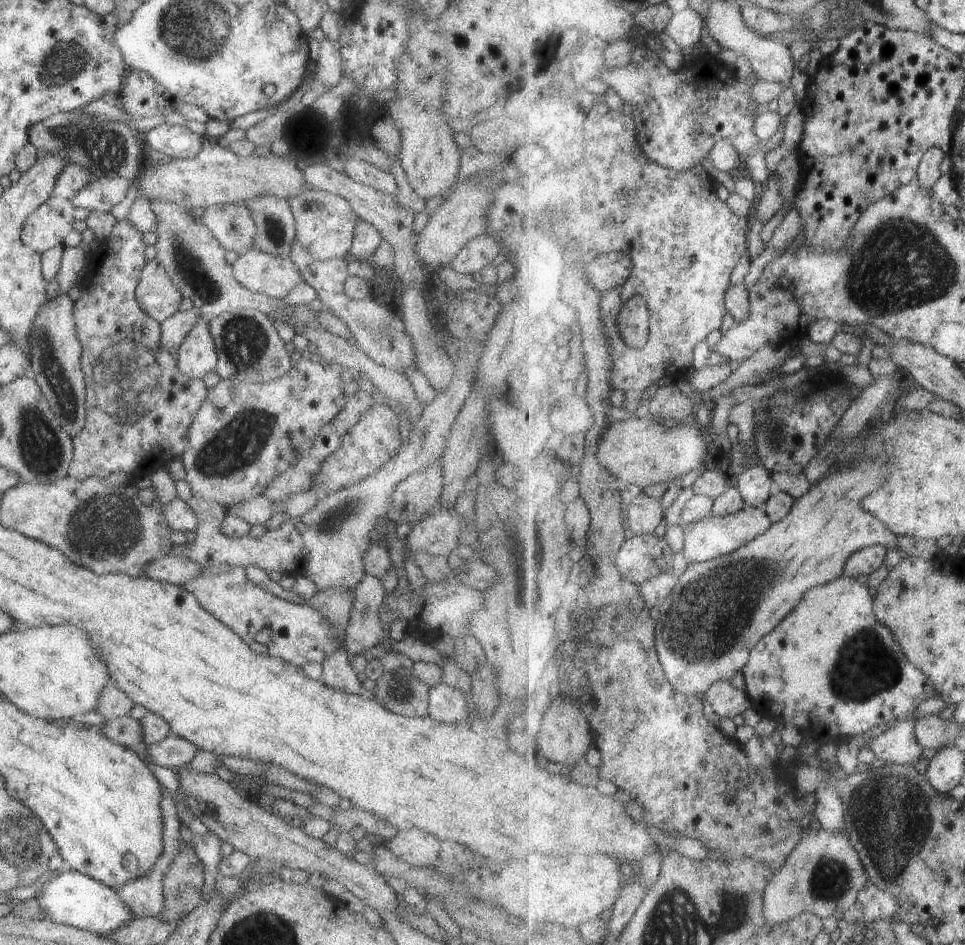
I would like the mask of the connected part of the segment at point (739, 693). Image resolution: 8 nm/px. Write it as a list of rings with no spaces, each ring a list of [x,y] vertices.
[[[728,680],[714,684],[714,688],[710,688],[708,700],[712,702],[714,710],[720,716],[728,716],[728,718],[746,714],[746,710],[752,708],[753,704],[746,689],[738,689]]]

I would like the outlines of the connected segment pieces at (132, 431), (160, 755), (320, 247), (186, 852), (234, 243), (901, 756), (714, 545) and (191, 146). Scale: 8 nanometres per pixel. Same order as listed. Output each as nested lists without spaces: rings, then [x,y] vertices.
[[[128,219],[117,221],[114,225],[112,234],[101,242],[93,253],[89,256],[89,269],[84,281],[81,283],[81,296],[78,300],[74,301],[74,316],[72,322],[75,325],[77,331],[77,337],[81,346],[81,367],[85,376],[85,409],[86,409],[86,422],[84,422],[84,428],[78,430],[74,436],[71,437],[71,443],[73,444],[72,450],[72,462],[70,462],[70,468],[68,468],[67,474],[76,478],[76,480],[84,480],[88,477],[96,477],[100,479],[106,486],[118,486],[118,484],[132,484],[136,485],[139,479],[151,474],[156,468],[161,466],[166,467],[170,462],[176,458],[182,458],[182,454],[188,450],[188,428],[192,424],[192,419],[196,416],[196,412],[202,402],[206,400],[208,391],[206,386],[203,385],[202,379],[186,378],[177,367],[177,351],[170,350],[164,346],[161,341],[161,323],[156,322],[153,318],[150,318],[138,304],[136,300],[135,290],[139,285],[141,272],[144,270],[147,264],[144,250],[146,250],[147,244],[142,240],[142,233],[136,232],[134,224],[128,222]]]
[[[172,732],[156,744],[145,745],[149,759],[148,764],[170,769],[188,764],[198,754],[199,750],[188,740]]]
[[[314,187],[302,190],[298,196],[288,198],[292,214],[295,218],[295,238],[312,252],[312,258],[318,262],[332,260],[332,258],[344,258],[354,236],[354,229],[359,217],[352,210],[350,203],[340,195],[335,195]]]
[[[182,843],[178,858],[174,858],[170,870],[162,879],[164,910],[159,916],[162,922],[184,918],[199,905],[204,886],[203,874],[204,867],[194,848]]]
[[[219,204],[208,207],[201,220],[226,252],[240,256],[254,250],[256,226],[246,206]]]
[[[916,718],[901,722],[893,728],[887,728],[882,735],[868,744],[877,757],[888,763],[919,766],[925,748],[918,740],[916,724]]]
[[[767,505],[756,508],[754,506],[746,506],[740,514],[732,516],[718,516],[711,513],[700,522],[694,522],[685,531],[686,538],[684,540],[684,556],[687,565],[691,563],[701,563],[718,559],[740,550],[742,546],[750,544],[752,540],[756,540],[758,536],[766,534],[770,528],[774,526],[772,518],[768,516]]]
[[[164,123],[140,134],[144,145],[168,154],[172,159],[194,158],[202,148],[202,137],[186,125]]]

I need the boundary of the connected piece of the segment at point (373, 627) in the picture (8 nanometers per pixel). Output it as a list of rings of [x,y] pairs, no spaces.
[[[365,573],[354,591],[354,604],[344,640],[344,650],[350,656],[364,654],[367,648],[388,644],[387,634],[378,620],[378,610],[386,600],[379,579]]]

